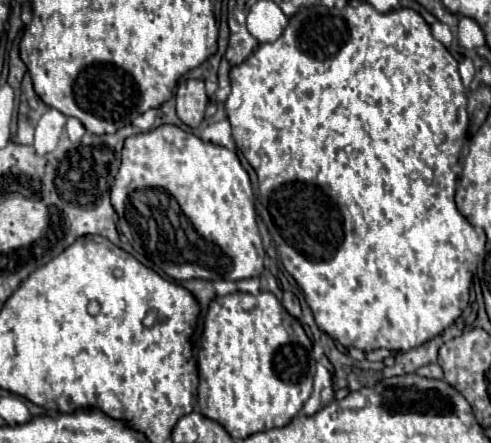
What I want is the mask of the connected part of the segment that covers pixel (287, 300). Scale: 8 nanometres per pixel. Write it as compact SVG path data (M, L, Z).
M285 292L285 294L283 294L283 300L281 300L281 302L283 302L283 306L287 308L287 312L289 312L291 316L295 316L297 320L301 320L301 318L303 318L303 312L301 312L299 300L297 300L297 298L295 298L295 296L291 294L291 292Z

